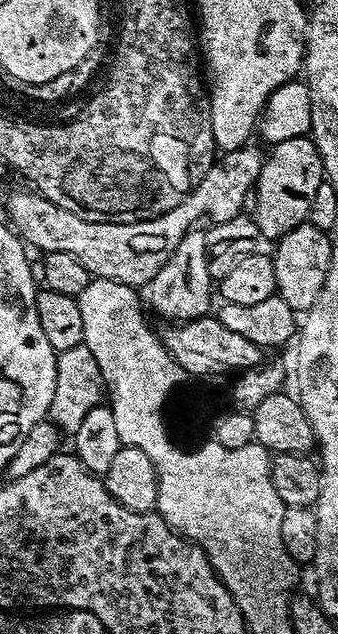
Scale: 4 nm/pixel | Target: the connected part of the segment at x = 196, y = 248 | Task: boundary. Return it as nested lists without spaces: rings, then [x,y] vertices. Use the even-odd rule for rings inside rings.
[[[194,227],[186,233],[179,247],[175,247],[171,259],[163,263],[159,275],[155,275],[155,279],[144,286],[143,293],[147,298],[148,308],[153,308],[159,316],[166,317],[164,320],[169,323],[197,321],[210,312],[209,304],[213,297],[215,301],[215,282],[207,271],[205,234],[200,228]]]

